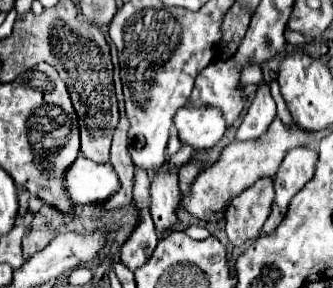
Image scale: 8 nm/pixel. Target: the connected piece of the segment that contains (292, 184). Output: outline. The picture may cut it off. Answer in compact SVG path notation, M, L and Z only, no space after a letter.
M290 149L286 153L286 157L282 159L278 173L274 177L276 197L274 197L268 221L264 223L264 229L260 235L272 233L272 229L276 229L276 225L280 225L280 221L284 219L284 213L288 209L288 201L294 197L296 191L300 191L312 179L314 165L316 165L314 149Z

